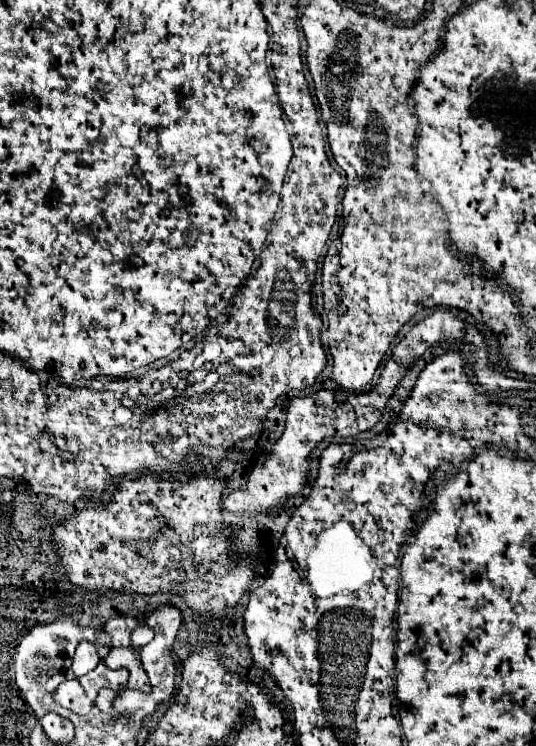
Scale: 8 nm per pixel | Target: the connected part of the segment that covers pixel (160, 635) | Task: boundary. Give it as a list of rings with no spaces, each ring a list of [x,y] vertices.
[[[162,606],[158,608],[156,612],[148,614],[146,618],[146,624],[154,630],[154,640],[160,644],[160,646],[172,646],[174,644],[174,636],[180,628],[180,612],[172,606]]]

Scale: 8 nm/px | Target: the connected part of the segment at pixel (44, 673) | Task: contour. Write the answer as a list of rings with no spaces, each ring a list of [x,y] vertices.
[[[62,618],[52,624],[42,624],[32,628],[20,642],[16,656],[14,656],[14,672],[16,672],[16,684],[24,696],[24,700],[32,706],[36,712],[36,718],[40,720],[46,712],[56,710],[56,702],[52,700],[54,690],[62,682],[62,660],[68,660],[68,652],[74,652],[76,646],[84,640],[84,636],[92,636],[94,628],[82,628],[72,618]]]

